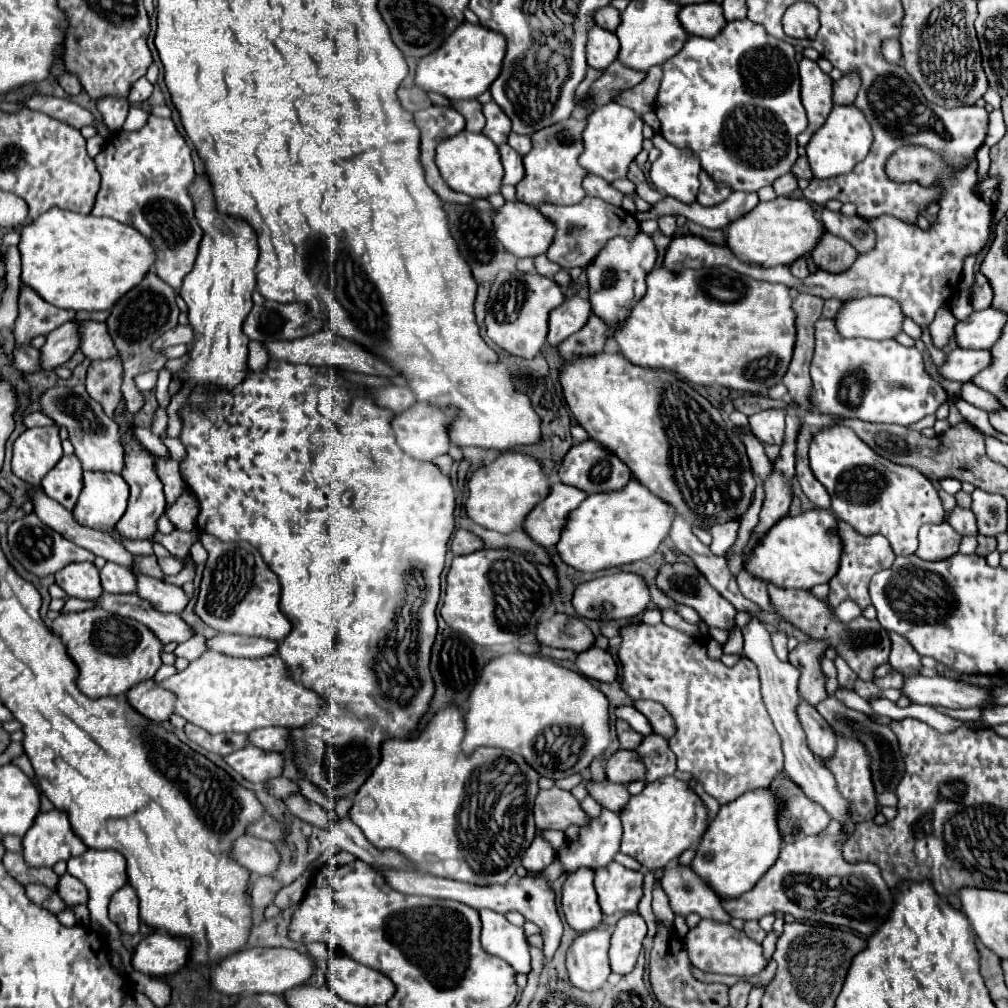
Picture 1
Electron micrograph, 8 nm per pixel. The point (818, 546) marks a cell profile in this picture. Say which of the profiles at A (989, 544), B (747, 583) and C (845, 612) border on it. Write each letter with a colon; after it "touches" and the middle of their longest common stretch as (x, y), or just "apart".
A: apart
B: touches (755, 577)
C: apart

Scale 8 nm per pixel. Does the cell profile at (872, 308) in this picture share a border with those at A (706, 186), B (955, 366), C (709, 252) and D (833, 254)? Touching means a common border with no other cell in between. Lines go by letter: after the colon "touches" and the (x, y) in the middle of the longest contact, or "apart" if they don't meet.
A: apart
B: apart
C: touches (881, 295)
D: apart

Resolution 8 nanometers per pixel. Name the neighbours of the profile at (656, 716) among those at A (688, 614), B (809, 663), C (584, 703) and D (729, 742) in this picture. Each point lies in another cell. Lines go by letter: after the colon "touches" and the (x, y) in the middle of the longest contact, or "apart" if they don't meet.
A: apart
B: apart
C: apart
D: touches (665, 707)

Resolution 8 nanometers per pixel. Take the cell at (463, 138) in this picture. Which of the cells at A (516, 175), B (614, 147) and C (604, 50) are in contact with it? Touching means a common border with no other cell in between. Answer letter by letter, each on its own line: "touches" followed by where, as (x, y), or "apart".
A: touches (501, 163)
B: apart
C: apart

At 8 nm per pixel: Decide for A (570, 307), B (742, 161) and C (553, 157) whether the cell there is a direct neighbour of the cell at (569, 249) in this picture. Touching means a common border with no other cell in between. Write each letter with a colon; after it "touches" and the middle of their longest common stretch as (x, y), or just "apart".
A: apart
B: apart
C: touches (561, 204)

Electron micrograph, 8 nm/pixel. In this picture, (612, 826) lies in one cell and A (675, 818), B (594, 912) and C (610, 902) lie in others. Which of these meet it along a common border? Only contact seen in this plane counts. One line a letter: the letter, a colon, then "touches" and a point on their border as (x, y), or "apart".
A: touches (622, 831)
B: touches (583, 866)
C: touches (604, 866)

